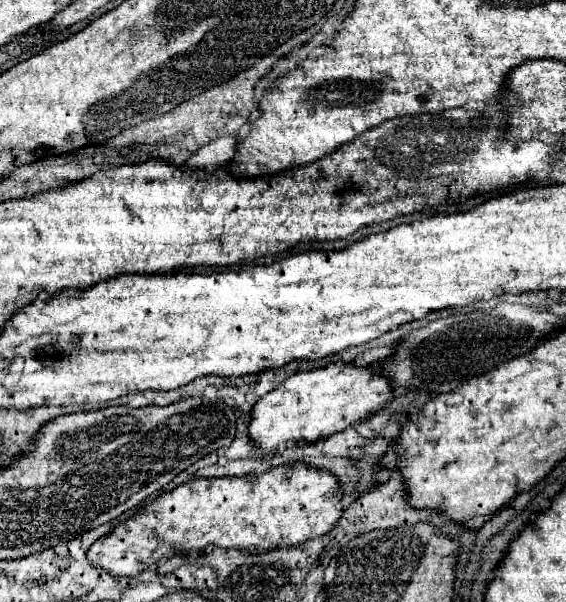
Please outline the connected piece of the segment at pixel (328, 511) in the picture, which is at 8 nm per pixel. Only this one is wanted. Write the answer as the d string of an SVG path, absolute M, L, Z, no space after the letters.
M292 462L240 478L188 480L160 494L152 502L152 510L156 510L152 518L144 518L144 512L136 514L124 524L118 524L108 536L98 538L88 550L88 560L108 570L108 574L136 576L152 560L160 562L176 554L196 554L208 544L236 550L246 546L258 546L262 550L298 546L330 532L340 520L344 506L342 488L332 472L316 470L304 462Z

